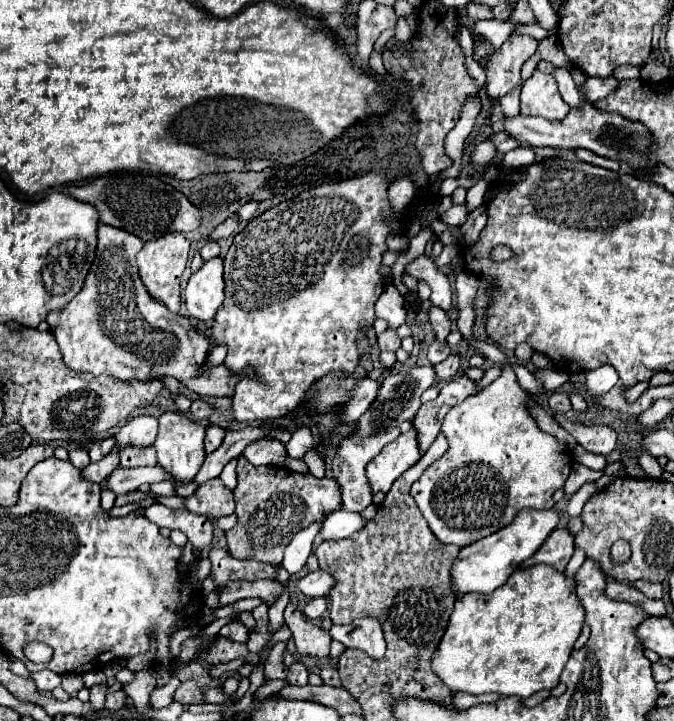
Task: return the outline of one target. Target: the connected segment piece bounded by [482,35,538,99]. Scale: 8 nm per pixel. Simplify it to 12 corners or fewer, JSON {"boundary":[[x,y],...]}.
{"boundary":[[530,35],[510,37],[484,59],[492,99],[522,85],[520,69],[536,53]]}

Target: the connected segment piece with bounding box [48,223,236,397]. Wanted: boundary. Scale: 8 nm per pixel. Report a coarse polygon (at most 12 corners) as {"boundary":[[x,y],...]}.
{"boundary":[[100,223],[82,291],[48,315],[64,363],[234,395],[186,317],[138,277],[136,235]]}

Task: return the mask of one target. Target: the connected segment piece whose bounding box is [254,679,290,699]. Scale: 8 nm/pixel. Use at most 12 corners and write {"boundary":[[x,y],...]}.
{"boundary":[[268,680],[254,693],[256,699],[288,687],[287,680]]}

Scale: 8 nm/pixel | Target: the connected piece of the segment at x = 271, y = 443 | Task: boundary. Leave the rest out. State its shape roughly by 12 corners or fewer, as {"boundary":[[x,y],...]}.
{"boundary":[[260,439],[244,449],[252,465],[282,465],[286,445]]}

